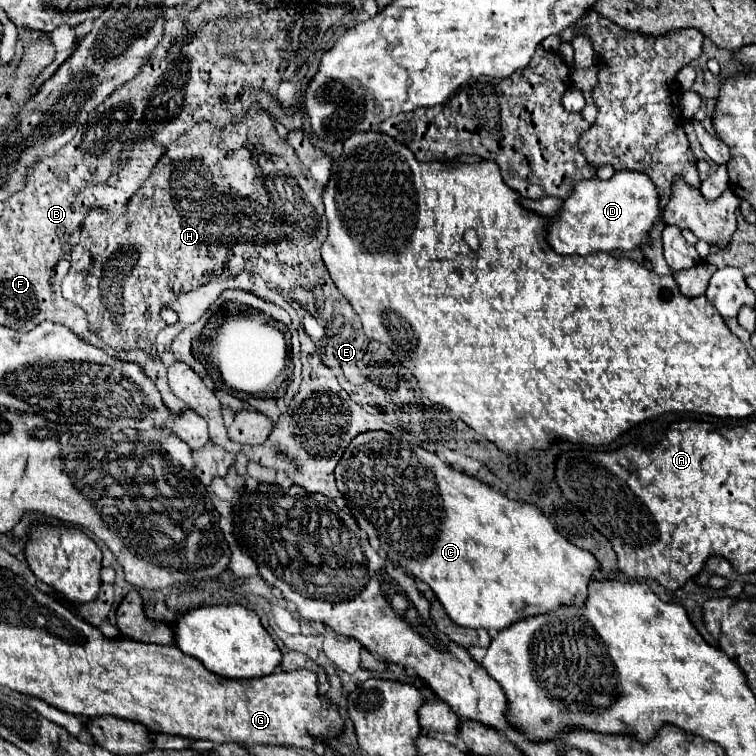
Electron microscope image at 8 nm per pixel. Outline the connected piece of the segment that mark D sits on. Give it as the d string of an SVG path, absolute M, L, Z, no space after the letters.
M616 171L608 181L600 179L588 179L578 181L572 189L572 193L564 199L564 205L556 217L552 217L546 225L546 241L558 255L588 255L596 251L612 253L612 251L632 251L640 247L656 223L656 219L662 217L662 211L658 207L660 199L658 193L644 173L632 173L632 171Z

